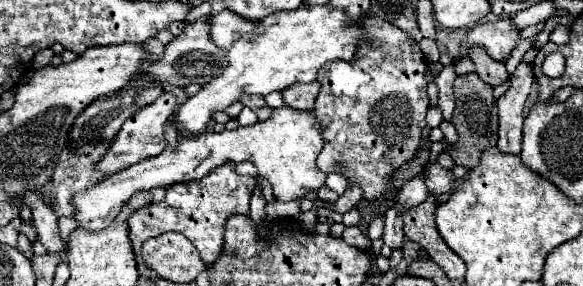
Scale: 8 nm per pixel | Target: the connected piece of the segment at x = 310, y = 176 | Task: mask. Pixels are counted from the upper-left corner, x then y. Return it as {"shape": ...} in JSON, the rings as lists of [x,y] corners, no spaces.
{"shape":[[[281,106],[273,110],[273,114],[257,122],[253,126],[239,126],[237,130],[229,132],[203,132],[195,138],[179,138],[179,148],[165,148],[159,156],[145,158],[131,168],[125,168],[113,176],[107,176],[99,184],[81,190],[73,196],[75,206],[75,220],[79,228],[89,232],[99,232],[107,228],[113,218],[119,214],[123,204],[137,192],[147,192],[151,188],[169,188],[179,182],[191,182],[203,178],[213,168],[221,166],[223,162],[243,162],[249,160],[257,166],[259,176],[267,178],[273,186],[275,198],[279,200],[295,200],[303,198],[309,190],[319,190],[325,184],[325,174],[317,168],[315,158],[323,148],[323,138],[319,130],[319,122],[315,112],[299,112],[289,106]]]}

